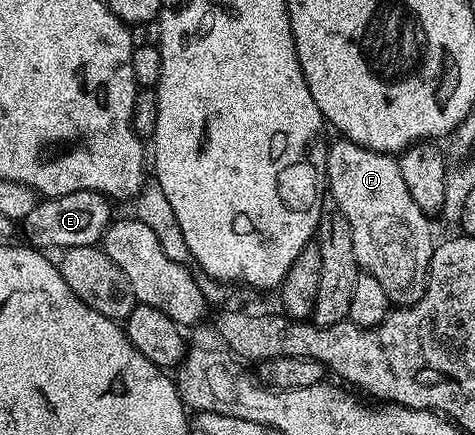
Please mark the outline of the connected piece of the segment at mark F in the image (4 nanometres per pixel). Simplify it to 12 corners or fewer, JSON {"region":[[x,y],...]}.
{"region":[[327,147],[360,271],[421,300],[431,226],[392,155]]}

